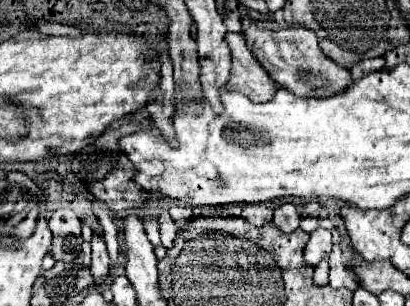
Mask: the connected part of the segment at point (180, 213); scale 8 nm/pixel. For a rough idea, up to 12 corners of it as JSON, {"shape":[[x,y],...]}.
{"shape":[[191,207],[169,209],[169,215],[181,231],[187,229],[187,223],[193,219]]}

